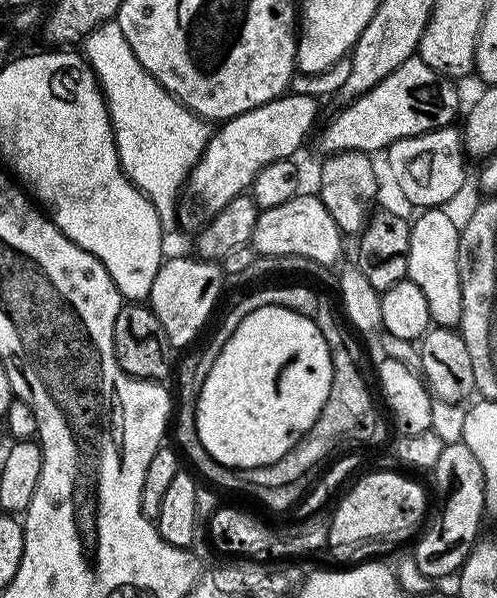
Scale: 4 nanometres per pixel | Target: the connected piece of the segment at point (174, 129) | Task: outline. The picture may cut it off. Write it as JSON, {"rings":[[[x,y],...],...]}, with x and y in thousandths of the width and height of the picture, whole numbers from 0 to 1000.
{"rings":[[[235,35],[211,37],[171,62],[167,95],[193,124],[203,156],[211,161],[247,288],[306,334],[326,373],[346,373],[356,355],[360,319],[421,237],[423,206],[386,191],[350,157],[340,157],[324,145],[320,134],[312,134],[312,127],[304,127],[304,120],[296,120],[280,100],[272,100],[272,87],[264,87],[264,74],[256,74],[256,60],[247,60]]]}

